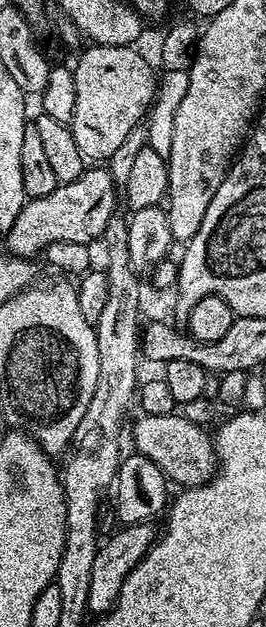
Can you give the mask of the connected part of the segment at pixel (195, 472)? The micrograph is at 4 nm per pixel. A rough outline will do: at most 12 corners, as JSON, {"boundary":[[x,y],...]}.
{"boundary":[[179,412],[142,414],[133,449],[171,483],[215,473],[211,435]]}

